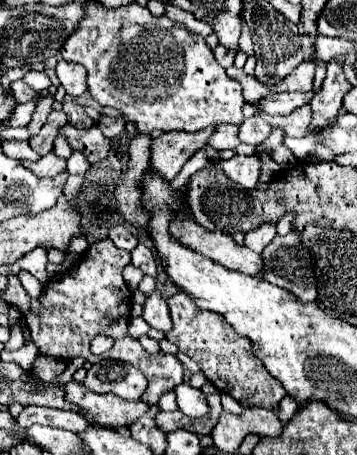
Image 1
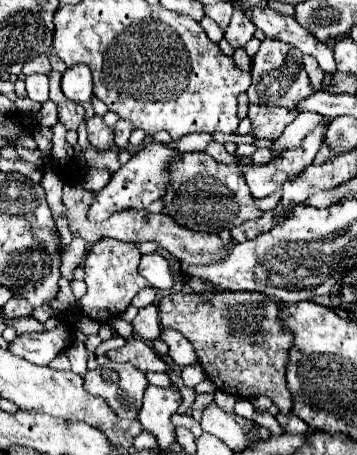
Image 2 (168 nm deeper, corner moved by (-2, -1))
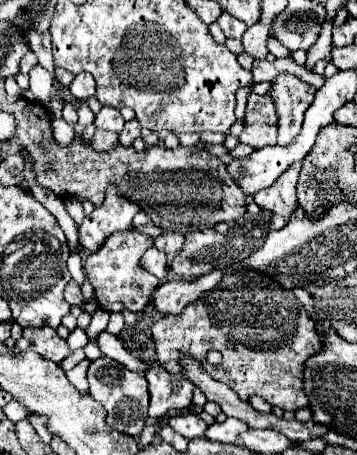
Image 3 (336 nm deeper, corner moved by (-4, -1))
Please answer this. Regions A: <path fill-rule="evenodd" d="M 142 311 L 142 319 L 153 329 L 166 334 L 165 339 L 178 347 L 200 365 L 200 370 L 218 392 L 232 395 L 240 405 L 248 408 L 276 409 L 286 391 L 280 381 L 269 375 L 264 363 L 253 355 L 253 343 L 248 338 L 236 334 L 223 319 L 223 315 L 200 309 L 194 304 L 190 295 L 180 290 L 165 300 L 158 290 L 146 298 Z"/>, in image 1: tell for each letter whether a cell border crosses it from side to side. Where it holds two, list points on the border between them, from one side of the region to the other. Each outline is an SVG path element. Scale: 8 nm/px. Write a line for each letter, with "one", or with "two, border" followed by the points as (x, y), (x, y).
A: two, border (166, 300), (172, 323), (172, 327), (166, 334)

